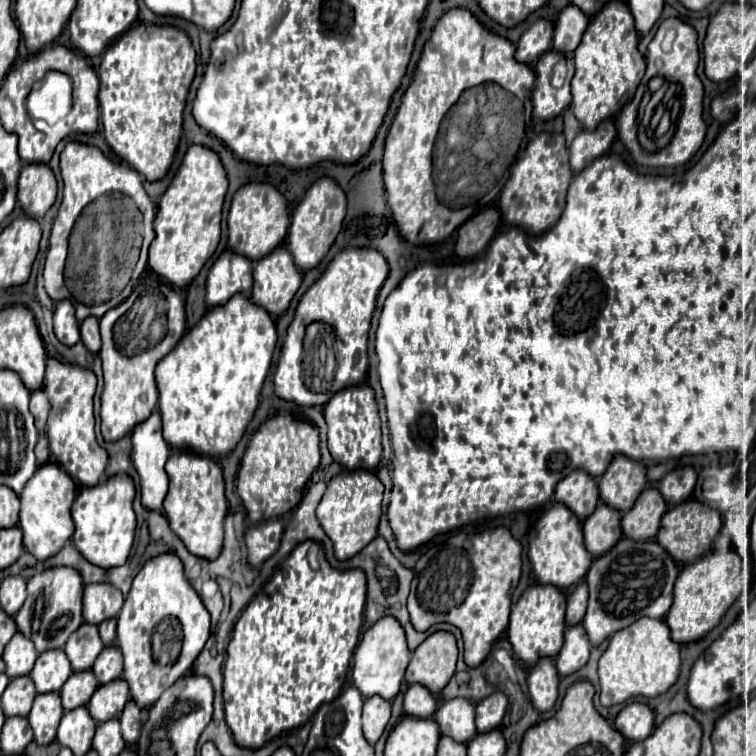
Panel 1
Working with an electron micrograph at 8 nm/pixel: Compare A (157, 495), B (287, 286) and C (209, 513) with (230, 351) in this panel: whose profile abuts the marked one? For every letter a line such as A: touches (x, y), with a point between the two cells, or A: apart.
A: touches (162, 432)
B: touches (260, 306)
C: touches (195, 453)

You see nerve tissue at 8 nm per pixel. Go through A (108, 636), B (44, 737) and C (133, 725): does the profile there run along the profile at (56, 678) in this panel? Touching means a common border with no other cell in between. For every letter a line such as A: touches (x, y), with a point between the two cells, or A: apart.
A: apart
B: touches (48, 691)
C: apart

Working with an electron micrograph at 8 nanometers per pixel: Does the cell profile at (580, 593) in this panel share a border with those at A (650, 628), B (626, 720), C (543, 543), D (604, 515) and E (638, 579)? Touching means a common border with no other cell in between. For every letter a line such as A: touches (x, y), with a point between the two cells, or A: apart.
A: apart
B: apart
C: touches (574, 586)
D: apart
E: touches (587, 600)

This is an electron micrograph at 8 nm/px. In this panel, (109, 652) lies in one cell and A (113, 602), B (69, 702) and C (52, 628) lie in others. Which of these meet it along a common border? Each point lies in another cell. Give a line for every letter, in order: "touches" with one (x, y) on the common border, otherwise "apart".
A: apart
B: touches (95, 676)
C: apart

